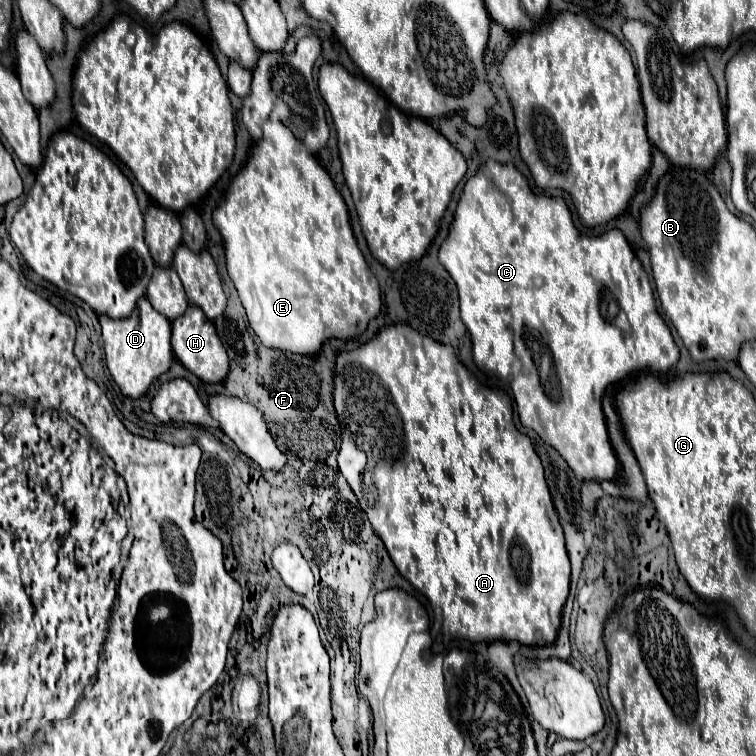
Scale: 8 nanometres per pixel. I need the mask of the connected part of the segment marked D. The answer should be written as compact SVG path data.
M142 297L126 319L112 319L108 315L100 315L100 327L102 327L102 341L104 341L104 353L106 353L106 365L110 369L112 379L118 383L124 395L138 399L142 397L152 381L160 377L164 371L168 371L172 361L172 347L170 347L170 321L152 309L150 301Z

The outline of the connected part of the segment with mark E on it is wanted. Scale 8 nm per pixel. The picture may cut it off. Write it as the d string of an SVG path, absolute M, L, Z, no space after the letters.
M270 121L268 125L264 125L262 139L256 141L244 169L234 177L232 185L228 187L228 191L222 195L218 207L214 209L214 227L220 231L220 235L224 239L228 275L230 275L230 279L234 281L234 285L238 289L238 295L240 295L242 305L246 309L248 323L250 323L252 331L258 335L258 339L266 347L284 349L284 351L302 353L302 355L314 355L314 353L320 351L322 343L326 339L330 339L330 337L338 337L338 339L358 337L360 331L368 325L368 321L374 319L380 313L380 307L382 307L380 287L378 287L378 281L372 275L370 267L366 265L364 255L360 253L360 249L356 245L356 239L354 239L352 229L350 229L350 217L348 217L348 209L346 209L344 199L336 191L334 181L330 179L328 171L318 163L318 159L312 153L308 153L308 149L304 149L302 141L296 141L296 137L292 137L292 131L282 121Z

